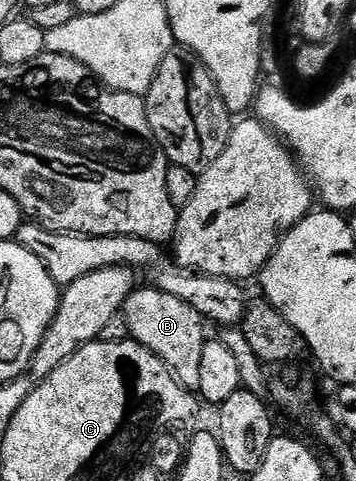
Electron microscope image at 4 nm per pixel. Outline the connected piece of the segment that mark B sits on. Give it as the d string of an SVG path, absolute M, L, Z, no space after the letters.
M138 286L124 302L120 314L126 319L129 339L156 354L156 358L160 358L160 362L170 368L170 373L182 387L197 389L200 382L200 357L208 339L207 325L199 312L192 310L188 302L180 302L180 298L172 298L172 294L161 292L159 288Z

